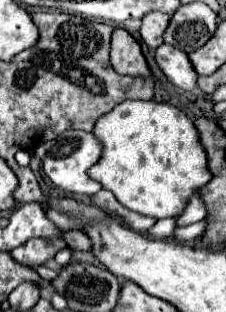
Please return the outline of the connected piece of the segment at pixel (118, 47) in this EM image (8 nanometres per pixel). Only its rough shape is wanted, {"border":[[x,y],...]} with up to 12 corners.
{"border":[[113,29],[109,55],[121,75],[151,75],[139,43]]}

